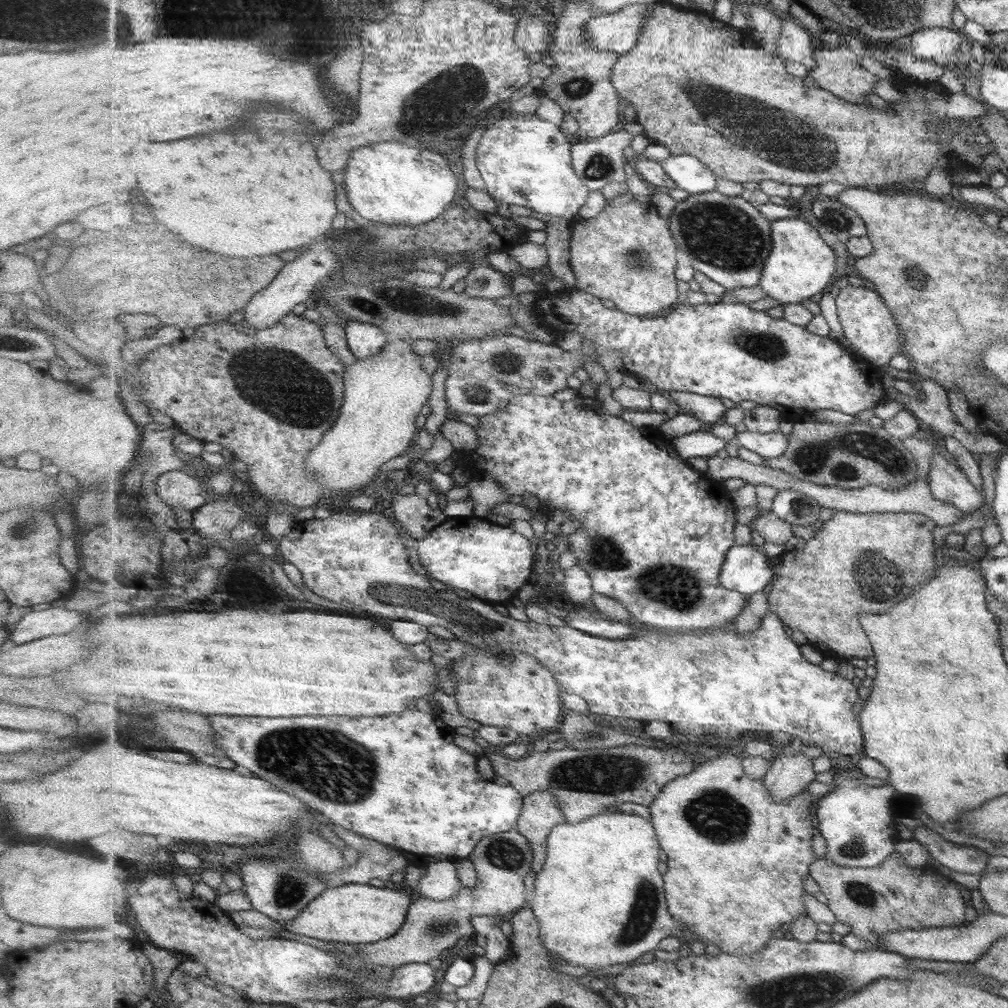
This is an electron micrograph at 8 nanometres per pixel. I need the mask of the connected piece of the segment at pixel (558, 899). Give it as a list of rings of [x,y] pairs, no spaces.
[[[607,812],[591,817],[580,823],[570,823],[567,821],[565,824],[560,824],[551,831],[548,843],[548,857],[544,864],[543,871],[537,873],[535,877],[534,899],[532,900],[531,908],[539,919],[540,935],[543,944],[560,962],[583,966],[589,971],[601,970],[601,968],[609,968],[609,966],[613,966],[613,964],[637,960],[641,954],[659,949],[661,941],[669,936],[677,937],[679,940],[685,942],[696,941],[694,934],[691,934],[687,928],[679,929],[678,922],[674,919],[674,916],[670,913],[670,909],[668,908],[666,882],[664,881],[665,874],[661,874],[661,870],[659,870],[659,852],[661,852],[662,845],[659,842],[658,833],[655,830],[652,819],[629,813]]]

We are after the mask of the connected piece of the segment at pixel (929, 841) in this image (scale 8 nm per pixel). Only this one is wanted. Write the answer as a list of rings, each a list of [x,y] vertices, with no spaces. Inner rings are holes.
[[[925,826],[913,827],[911,834],[935,861],[950,871],[963,872],[963,874],[980,874],[985,871],[989,858],[985,851],[980,851],[971,845],[946,841]]]

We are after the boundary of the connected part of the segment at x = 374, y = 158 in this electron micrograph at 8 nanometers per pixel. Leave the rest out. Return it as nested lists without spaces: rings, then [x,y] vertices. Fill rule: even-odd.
[[[401,141],[383,142],[352,150],[349,163],[345,168],[344,180],[348,188],[351,204],[358,212],[360,220],[379,222],[391,226],[419,226],[437,220],[447,212],[458,199],[459,178],[453,176],[453,170],[443,155],[427,149],[417,149]]]

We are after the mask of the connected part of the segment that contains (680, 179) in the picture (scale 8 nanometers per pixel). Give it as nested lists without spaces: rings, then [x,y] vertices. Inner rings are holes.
[[[672,155],[662,163],[664,172],[689,195],[717,191],[717,174],[693,155]]]

